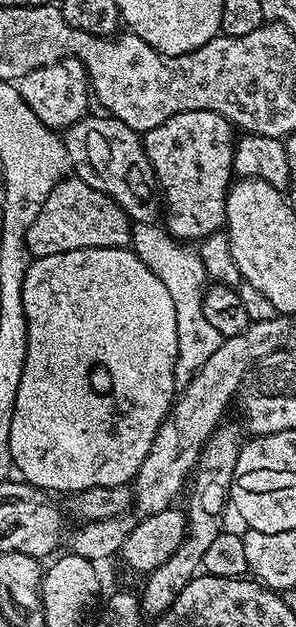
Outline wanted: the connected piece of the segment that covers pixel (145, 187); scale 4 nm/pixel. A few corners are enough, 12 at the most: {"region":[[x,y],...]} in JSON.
{"region":[[109,115],[65,130],[73,176],[157,222],[142,137]]}

